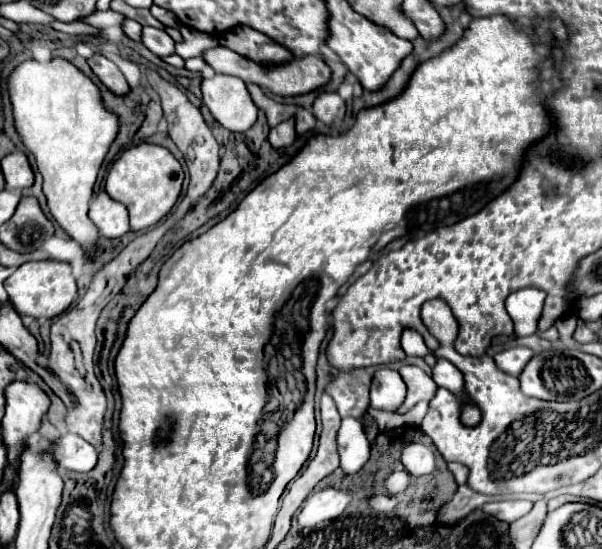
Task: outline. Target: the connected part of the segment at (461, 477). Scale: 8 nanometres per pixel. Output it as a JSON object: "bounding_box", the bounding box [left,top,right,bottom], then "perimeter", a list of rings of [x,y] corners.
{"bounding_box":[449,462,469,484],"perimeter":[[[449,462],[449,470],[453,472],[457,484],[465,484],[465,482],[467,482],[467,476],[469,476],[467,466],[463,466],[463,464],[459,464],[459,462]]]}

